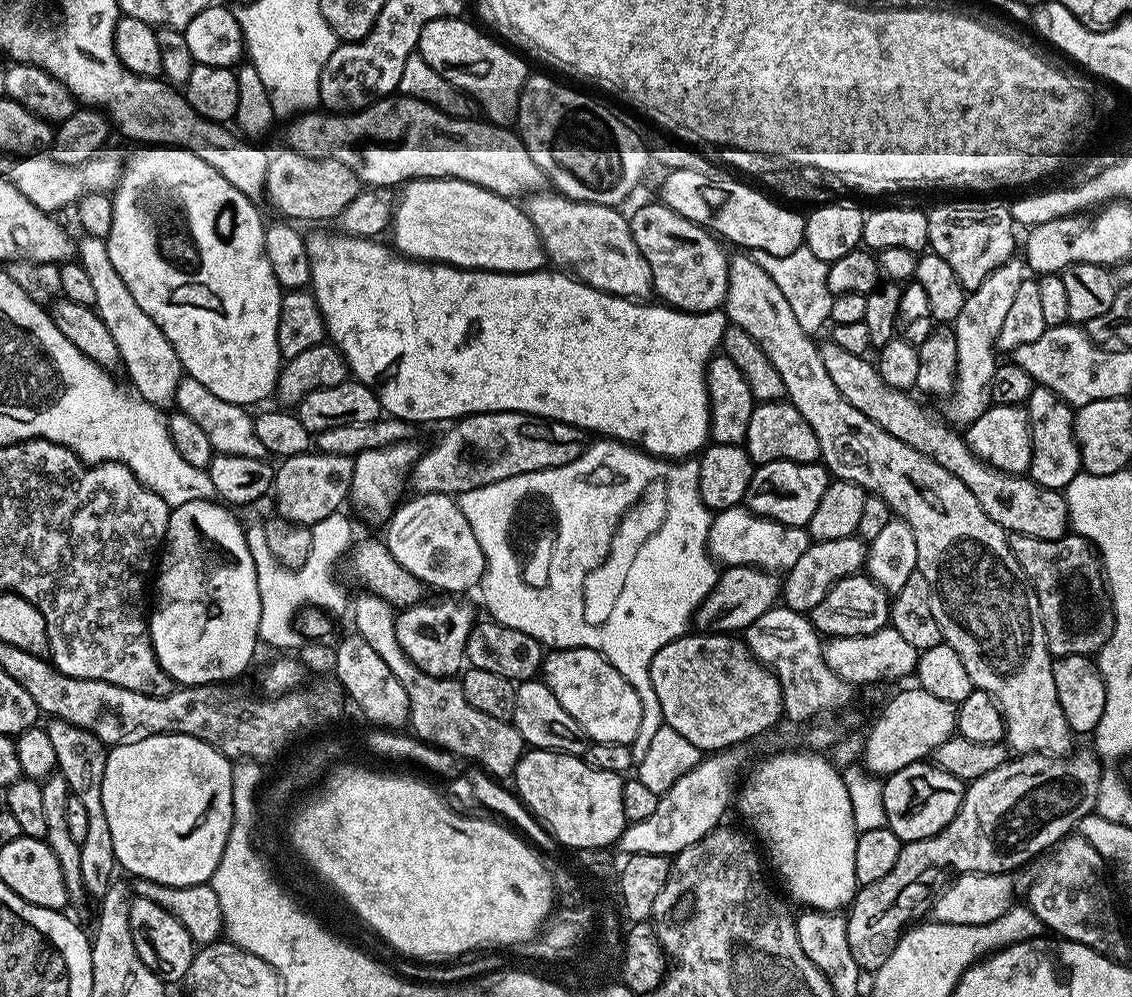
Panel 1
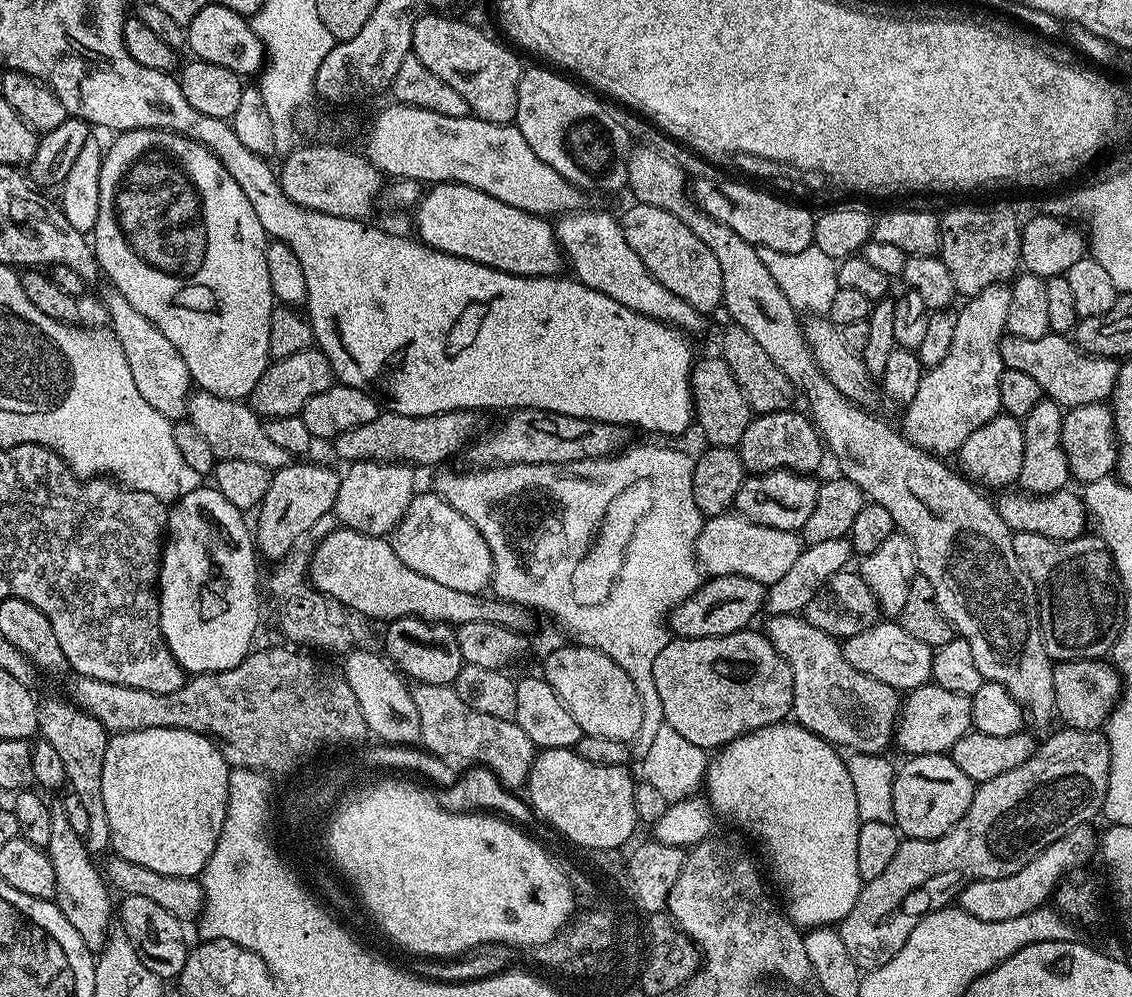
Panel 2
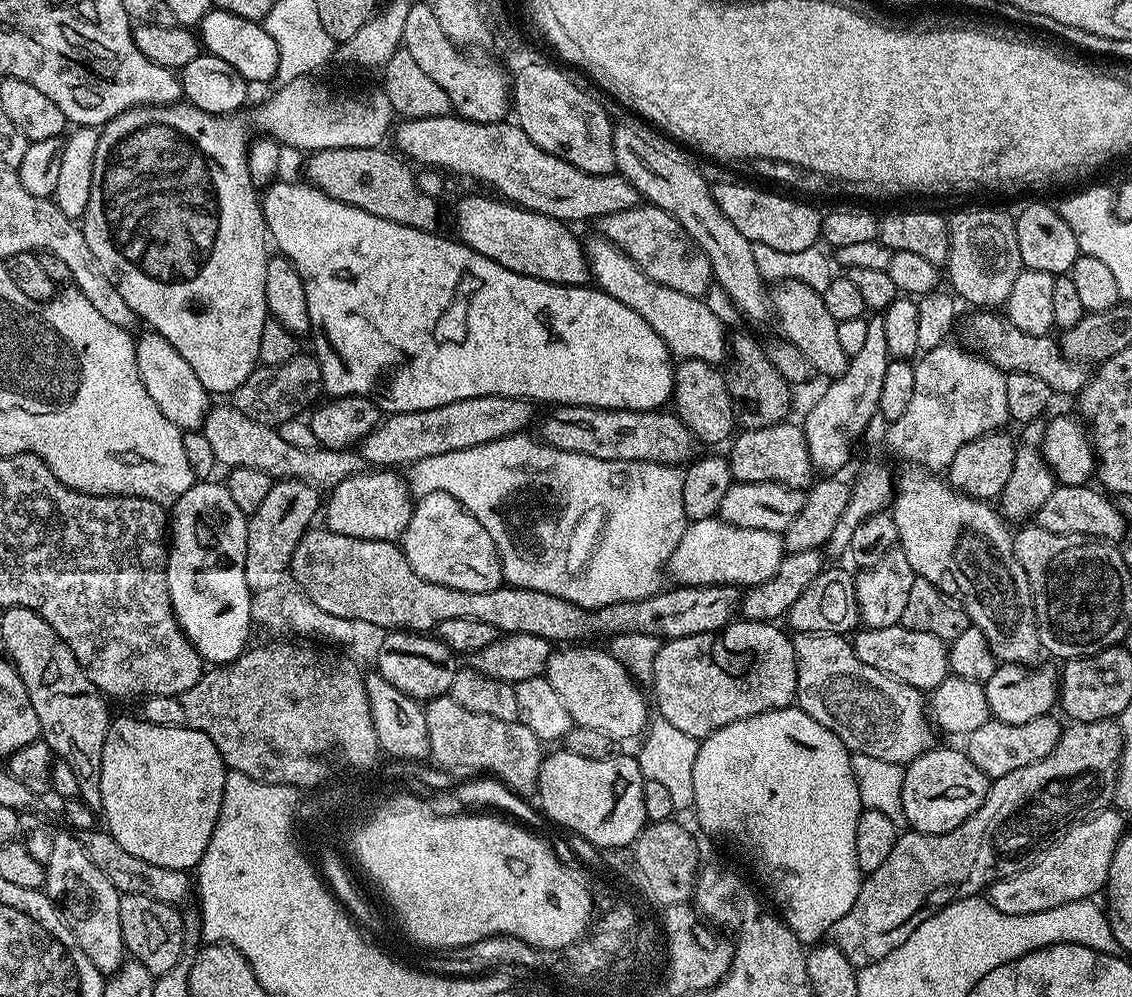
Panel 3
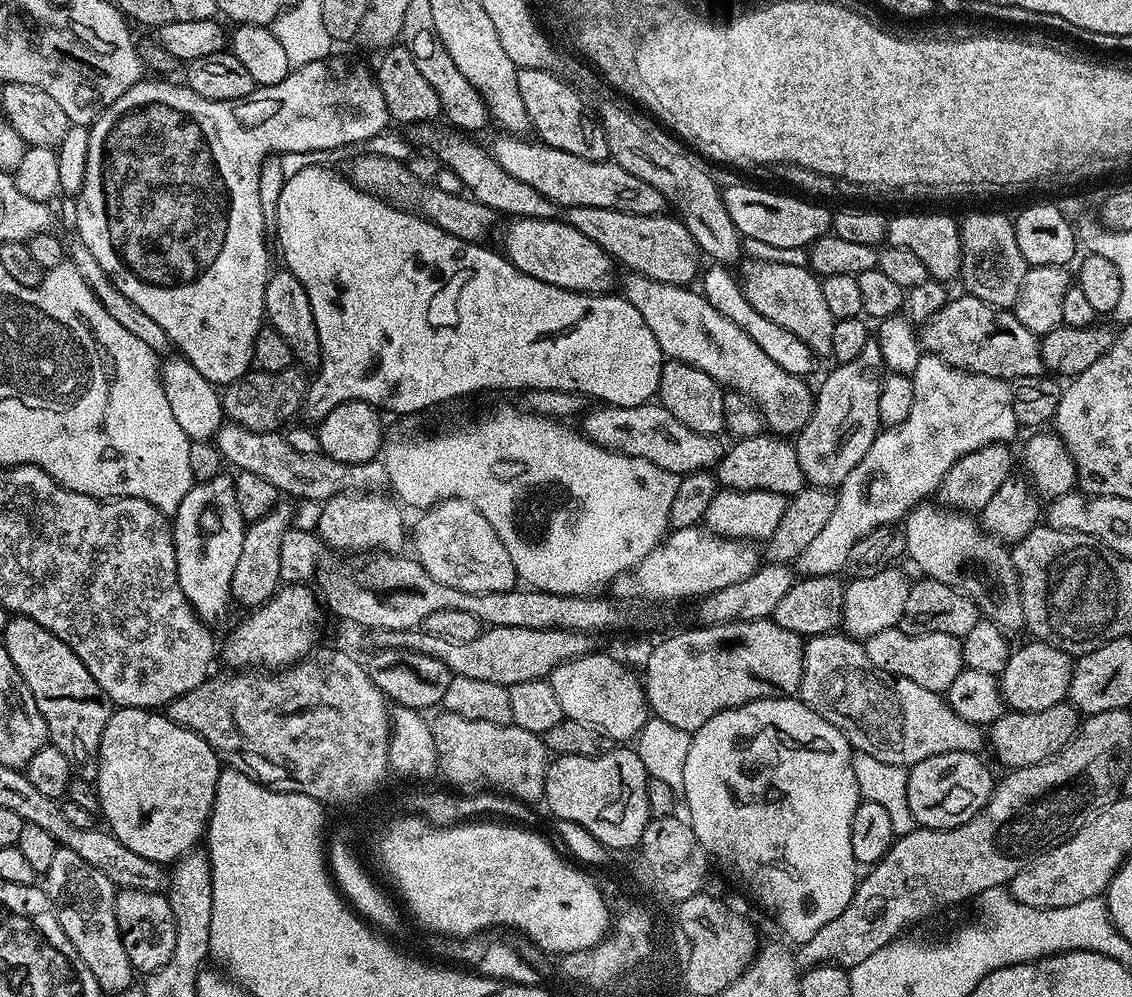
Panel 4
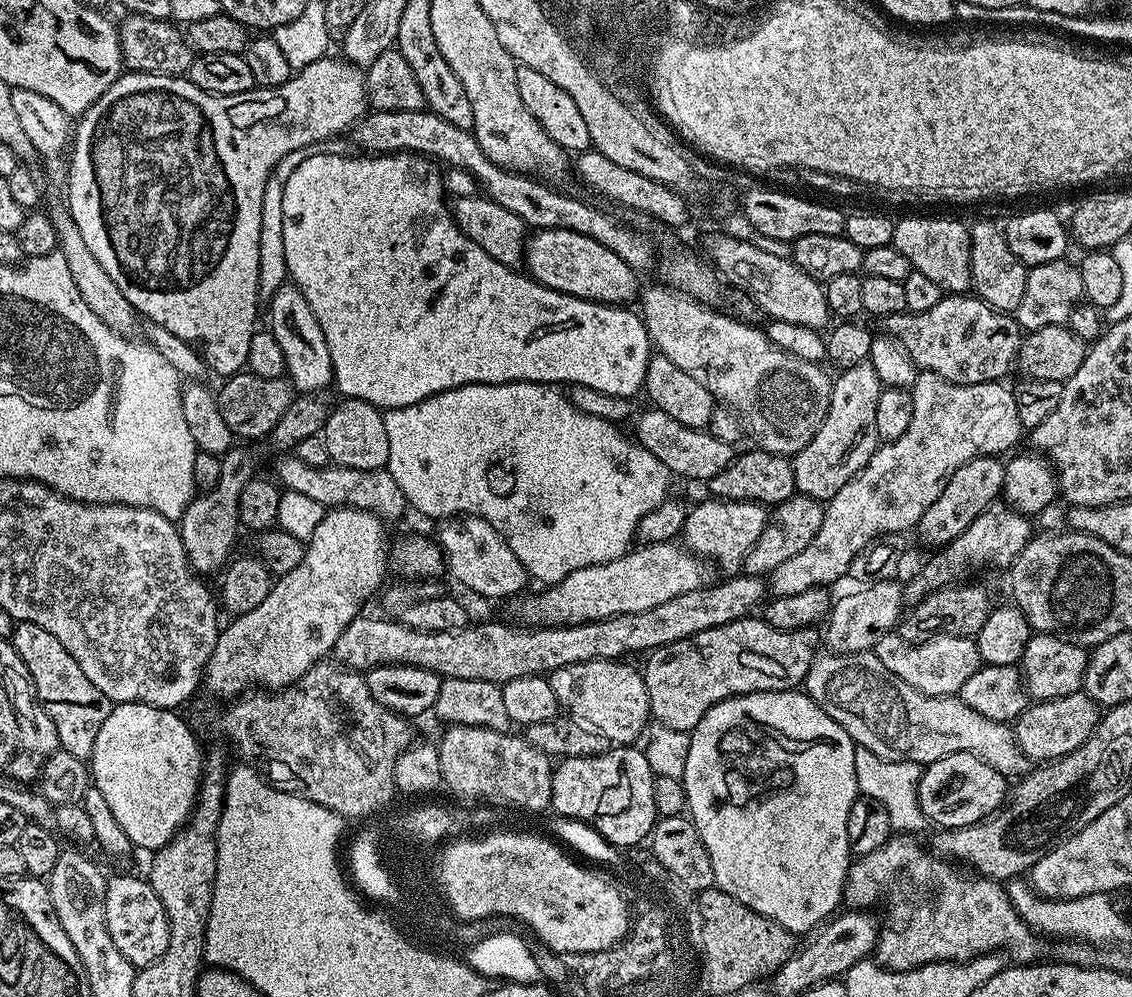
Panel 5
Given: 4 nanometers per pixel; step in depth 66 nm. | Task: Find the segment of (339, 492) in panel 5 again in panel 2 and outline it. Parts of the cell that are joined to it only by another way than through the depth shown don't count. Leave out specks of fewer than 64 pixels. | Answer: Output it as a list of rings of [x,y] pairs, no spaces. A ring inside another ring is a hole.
[[[196,390],[189,395],[186,418],[205,436],[217,460],[243,458],[245,462],[258,462],[258,466],[273,470],[284,468],[290,462],[289,453],[266,434],[264,420],[247,403]]]

